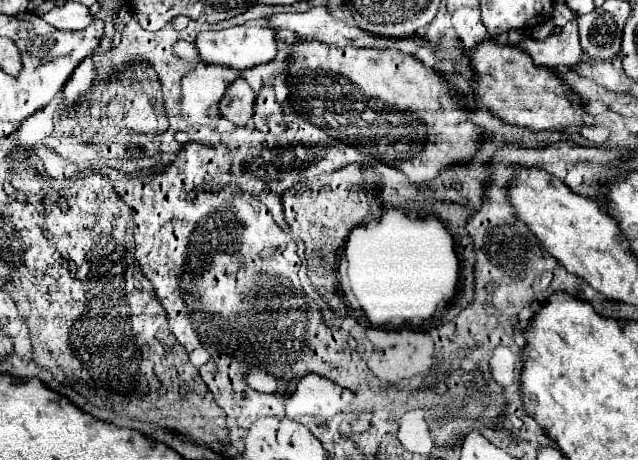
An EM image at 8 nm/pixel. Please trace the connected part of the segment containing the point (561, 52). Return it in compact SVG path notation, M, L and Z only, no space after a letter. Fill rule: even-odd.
M576 20L568 22L560 34L552 34L544 40L524 40L520 42L520 48L524 48L534 64L544 66L548 70L562 70L562 68L572 68L580 62L584 62L584 52L580 48L578 40L578 26Z

